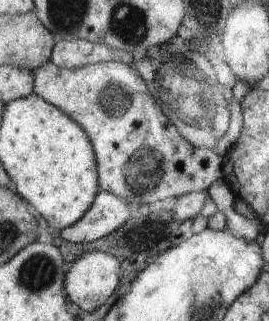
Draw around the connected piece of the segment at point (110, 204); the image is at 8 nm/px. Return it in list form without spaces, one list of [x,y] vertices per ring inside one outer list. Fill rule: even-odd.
[[[100,190],[91,208],[73,226],[60,230],[60,238],[74,245],[90,243],[115,232],[127,220],[129,203]]]

